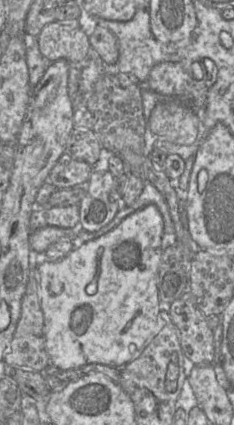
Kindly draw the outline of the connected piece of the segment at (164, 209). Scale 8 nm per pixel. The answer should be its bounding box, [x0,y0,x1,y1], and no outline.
[98,182,175,237]

